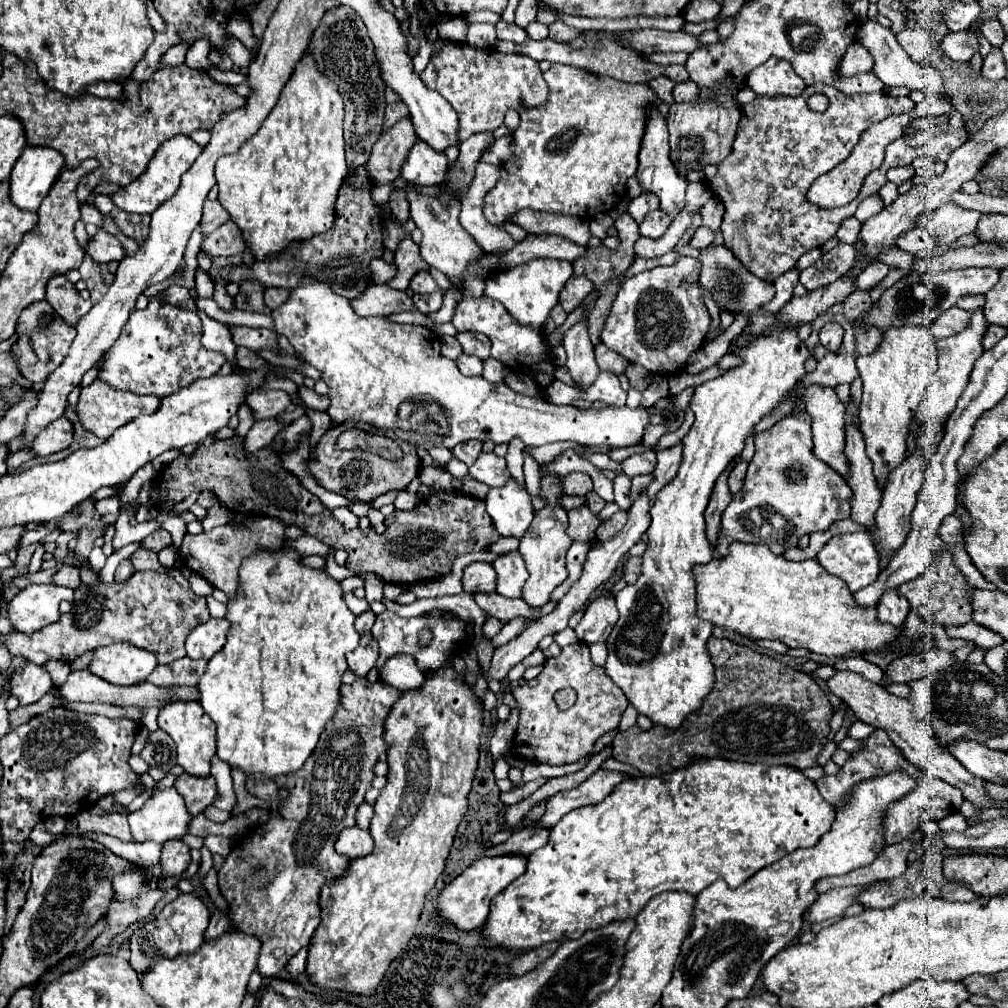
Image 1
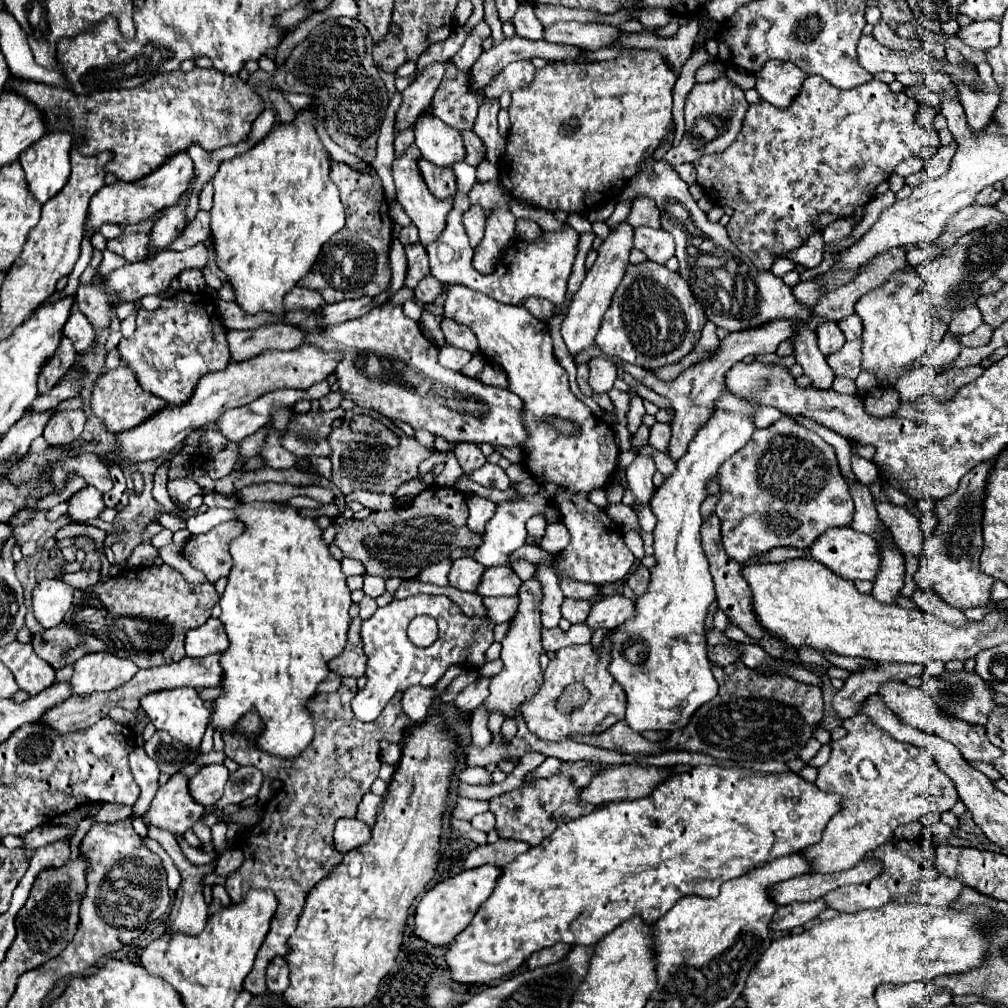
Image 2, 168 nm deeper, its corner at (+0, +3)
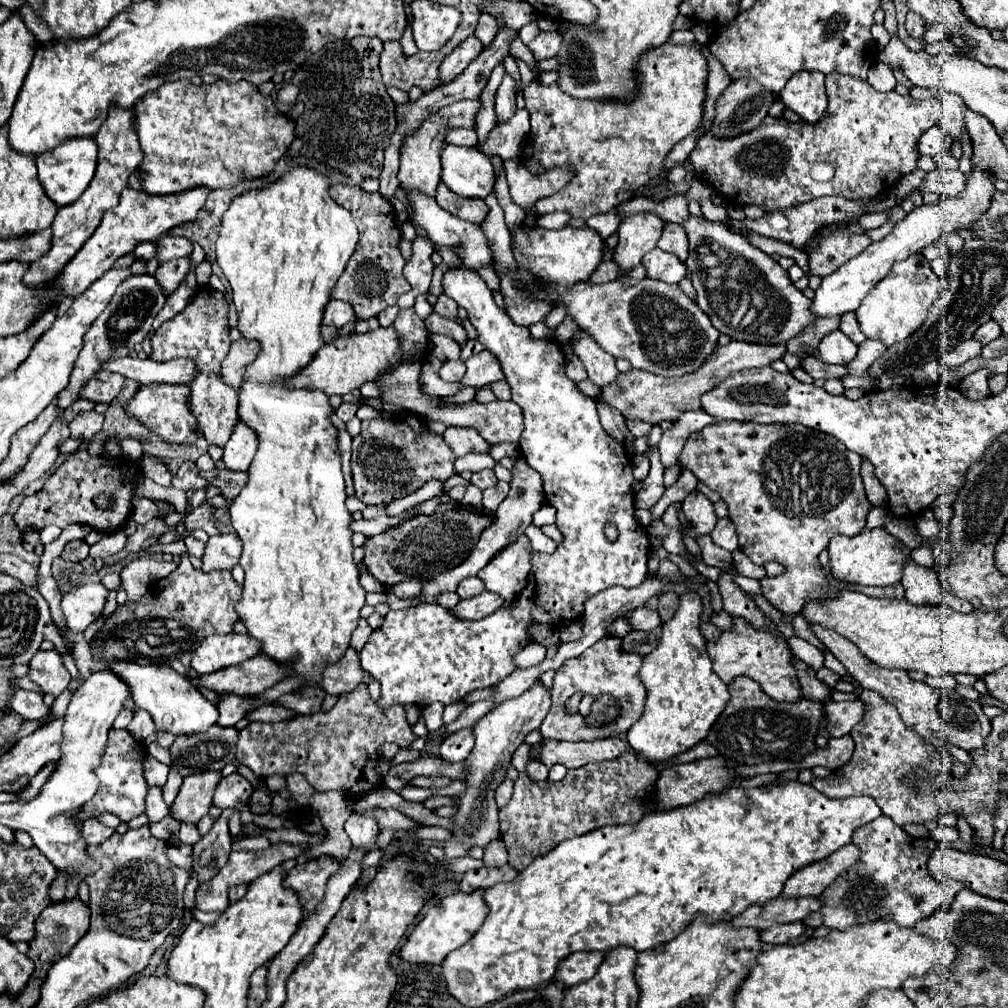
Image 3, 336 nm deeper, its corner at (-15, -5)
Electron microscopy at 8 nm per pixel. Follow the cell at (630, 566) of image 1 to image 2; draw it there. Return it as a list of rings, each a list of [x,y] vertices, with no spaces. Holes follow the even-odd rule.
[[[640,564],[640,566],[638,566],[638,568],[628,576],[626,584],[632,588],[632,592],[634,592],[636,596],[640,596],[640,594],[644,594],[648,580],[650,580],[650,570],[648,570],[646,566]]]

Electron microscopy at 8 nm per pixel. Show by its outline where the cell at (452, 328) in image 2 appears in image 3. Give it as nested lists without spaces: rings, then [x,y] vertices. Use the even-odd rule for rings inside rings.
[[[435,312],[429,318],[425,318],[425,328],[427,328],[429,334],[445,334],[445,336],[451,336],[459,344],[463,344],[467,340],[467,332],[463,330],[461,324],[457,324],[453,320],[447,320],[447,318],[441,318]]]

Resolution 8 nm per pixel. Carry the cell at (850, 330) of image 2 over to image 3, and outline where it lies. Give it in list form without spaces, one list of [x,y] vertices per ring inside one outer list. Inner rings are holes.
[[[855,312],[843,314],[839,328],[841,328],[841,332],[847,334],[855,344],[861,344],[861,342],[865,340],[865,336],[863,336],[863,332],[859,330],[859,324],[857,324],[857,320],[855,320]]]

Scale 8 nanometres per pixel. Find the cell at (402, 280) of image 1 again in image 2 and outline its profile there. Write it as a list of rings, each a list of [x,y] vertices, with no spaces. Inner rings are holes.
[[[416,242],[416,244],[406,244],[406,246],[404,246],[404,252],[406,252],[406,260],[408,260],[408,270],[406,270],[404,286],[406,286],[406,288],[414,288],[424,276],[430,274],[428,256],[426,256],[426,250],[422,248],[420,242]]]

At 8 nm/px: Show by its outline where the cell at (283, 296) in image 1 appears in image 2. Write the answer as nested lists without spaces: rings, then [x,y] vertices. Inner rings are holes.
[[[292,288],[284,296],[284,308],[286,312],[296,312],[296,310],[318,310],[324,306],[324,300],[318,292],[306,290],[306,288]]]

